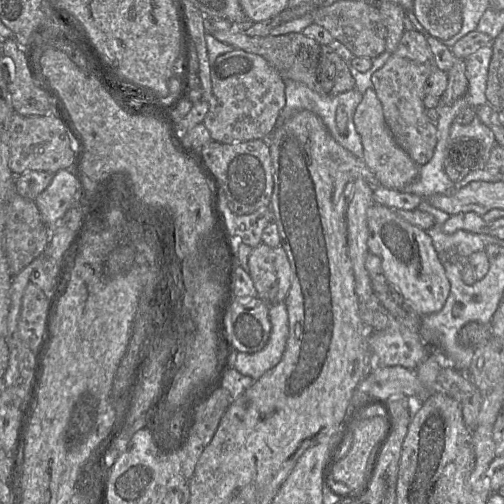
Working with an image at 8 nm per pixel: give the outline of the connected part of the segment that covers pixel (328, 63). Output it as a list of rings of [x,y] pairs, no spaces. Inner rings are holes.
[[[289,33],[280,36],[268,35],[265,40],[265,56],[268,63],[284,79],[290,79],[307,85],[322,96],[335,97],[355,88],[355,79],[351,66],[329,45],[322,45],[302,33]]]

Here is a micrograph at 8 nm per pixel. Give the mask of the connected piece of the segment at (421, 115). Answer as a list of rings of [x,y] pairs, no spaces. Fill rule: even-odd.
[[[414,29],[404,32],[387,62],[372,74],[373,87],[395,141],[419,166],[430,161],[438,142],[437,125],[428,117],[424,105],[425,84],[435,69],[437,65],[426,35]]]

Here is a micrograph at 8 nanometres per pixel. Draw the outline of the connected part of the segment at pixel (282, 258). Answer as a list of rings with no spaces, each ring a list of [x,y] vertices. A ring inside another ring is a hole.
[[[260,243],[248,257],[249,275],[257,297],[269,305],[283,302],[291,287],[292,270],[286,251]]]

